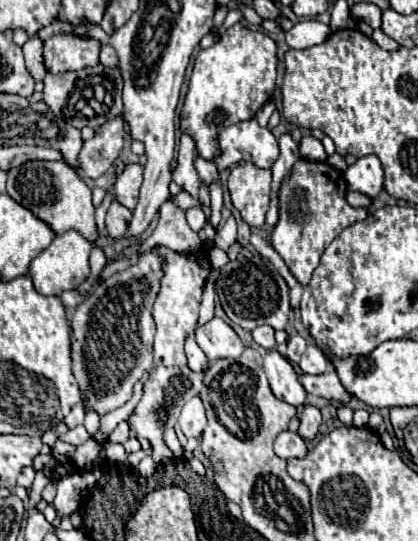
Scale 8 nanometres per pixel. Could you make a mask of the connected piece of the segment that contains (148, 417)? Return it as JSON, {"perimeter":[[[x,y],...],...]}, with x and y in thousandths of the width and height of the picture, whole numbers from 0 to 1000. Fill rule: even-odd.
{"perimeter":[[[373,678],[373,686],[349,704],[344,730],[306,778],[330,808],[344,808],[359,815],[364,834],[368,834],[364,845],[373,856],[397,856],[411,848],[411,834],[388,815],[388,797],[397,789],[416,789],[435,749],[455,734],[464,734],[483,723],[483,697],[488,697],[488,686],[459,686],[450,678]]]}

